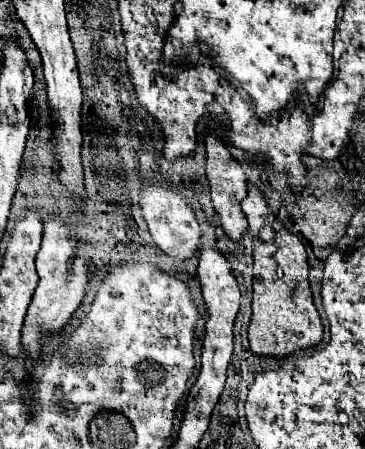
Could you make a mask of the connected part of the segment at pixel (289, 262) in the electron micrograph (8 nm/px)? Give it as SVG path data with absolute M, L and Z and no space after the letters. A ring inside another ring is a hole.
M248 184L248 196L242 202L242 212L248 220L248 232L254 238L254 298L252 320L248 326L250 350L256 356L292 356L298 350L312 348L322 340L322 322L312 300L308 284L308 262L302 242L290 234L270 212L262 192ZM270 224L276 232L274 242L266 244L258 238L262 226Z

